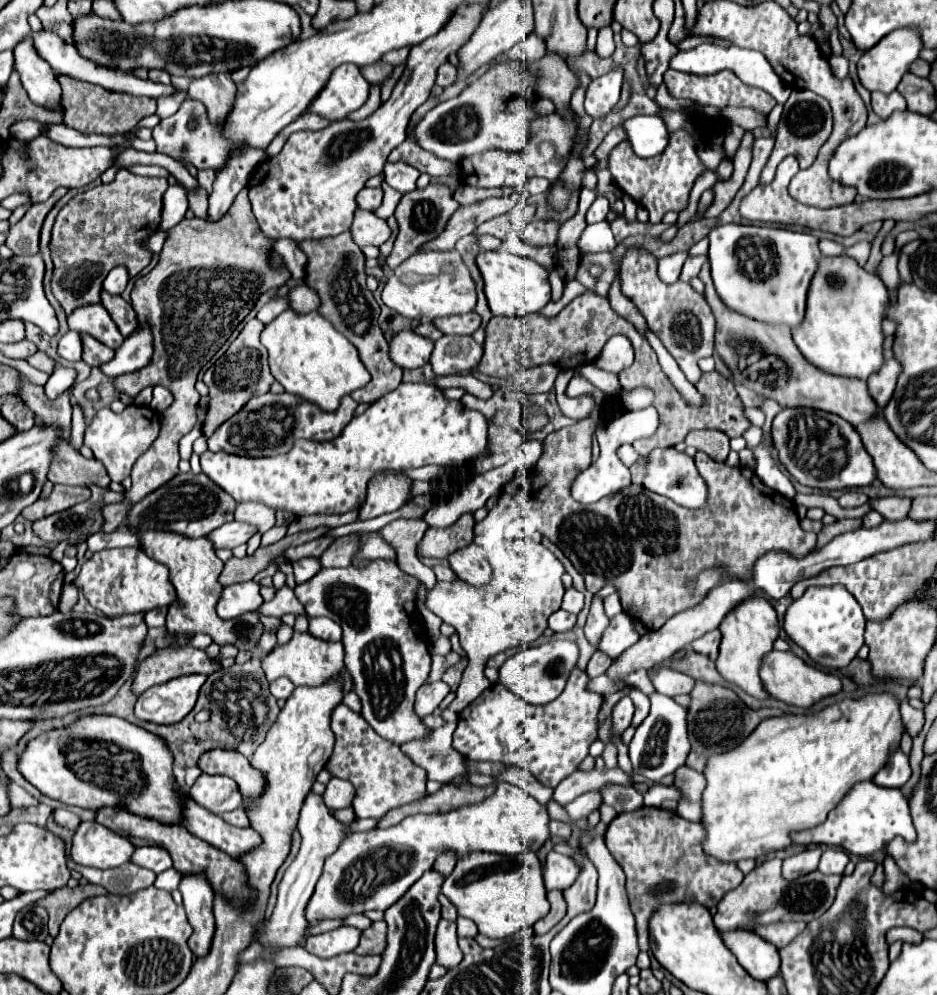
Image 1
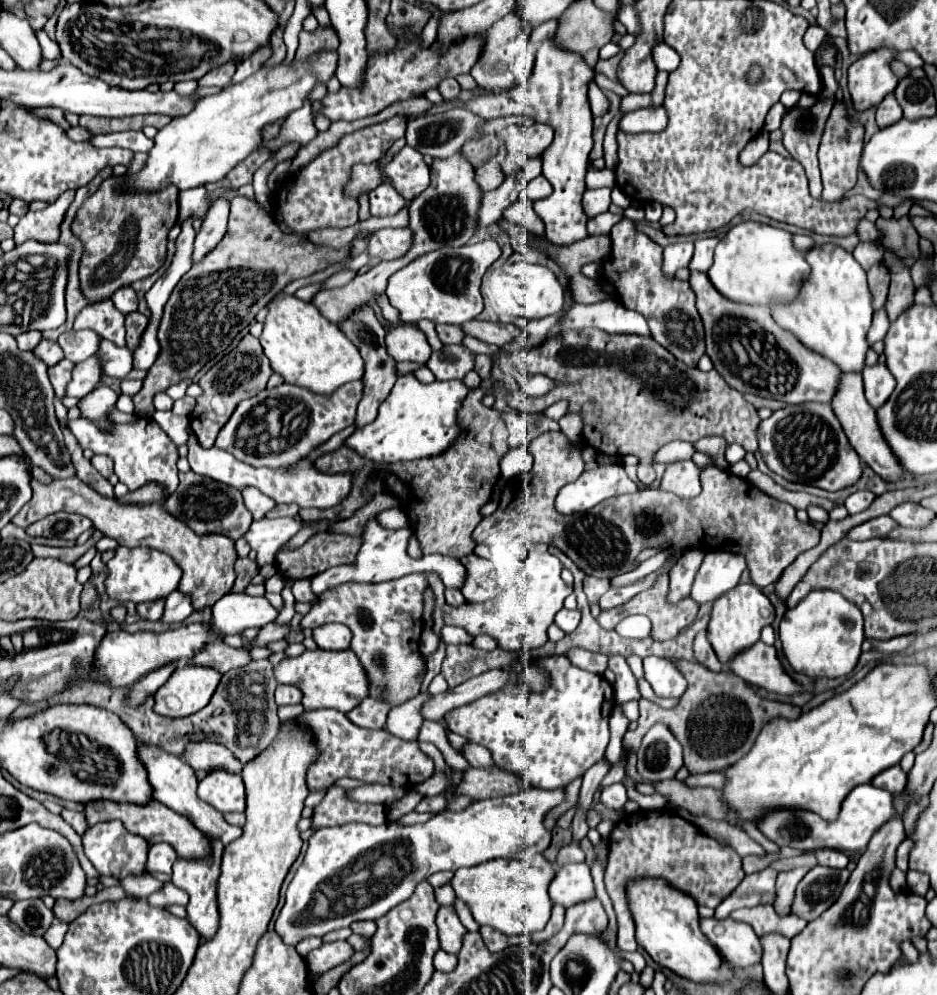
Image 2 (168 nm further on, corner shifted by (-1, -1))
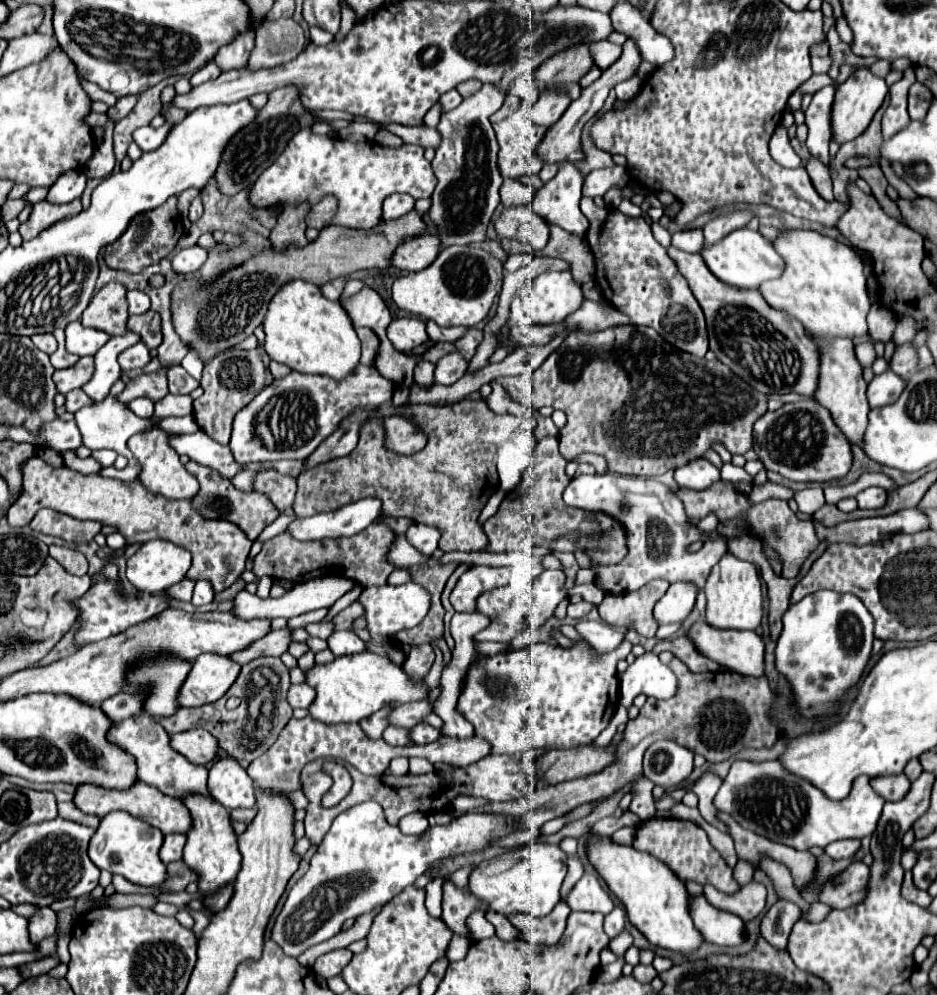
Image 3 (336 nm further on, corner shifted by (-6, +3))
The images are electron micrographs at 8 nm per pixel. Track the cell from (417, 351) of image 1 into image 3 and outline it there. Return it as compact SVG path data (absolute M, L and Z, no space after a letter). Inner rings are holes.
M400 317L394 319L388 327L388 339L392 341L392 345L406 353L418 345L422 345L424 341L428 341L428 333L426 333L426 323L418 317Z

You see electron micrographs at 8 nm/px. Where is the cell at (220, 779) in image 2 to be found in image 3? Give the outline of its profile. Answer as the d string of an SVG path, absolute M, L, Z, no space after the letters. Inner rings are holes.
M232 757L216 759L208 771L208 793L228 811L234 807L254 807L254 783L246 769Z

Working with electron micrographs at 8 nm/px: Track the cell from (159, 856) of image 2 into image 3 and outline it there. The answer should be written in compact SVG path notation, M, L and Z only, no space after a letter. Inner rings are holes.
M172 833L164 837L164 845L160 849L160 857L164 863L172 863L182 859L182 849L186 843L186 835L184 833Z

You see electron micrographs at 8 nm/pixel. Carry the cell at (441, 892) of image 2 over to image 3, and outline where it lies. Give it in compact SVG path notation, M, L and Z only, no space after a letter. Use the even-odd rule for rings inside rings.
M436 877L432 879L426 887L426 909L432 917L440 917L442 915L442 909L440 909L440 903L442 903L442 879Z

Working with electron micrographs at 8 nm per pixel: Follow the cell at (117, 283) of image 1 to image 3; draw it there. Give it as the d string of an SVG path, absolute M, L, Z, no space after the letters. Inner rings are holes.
M128 291L128 313L142 315L150 309L150 297L144 291Z

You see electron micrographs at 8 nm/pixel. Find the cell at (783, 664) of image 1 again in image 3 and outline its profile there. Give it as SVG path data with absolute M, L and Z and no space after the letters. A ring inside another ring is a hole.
M698 621L690 627L688 635L686 635L692 645L698 649L700 655L716 661L718 665L742 673L742 675L764 675L764 643L762 637L756 635L754 631L736 631L736 629L716 629L712 625L708 625L706 621Z

